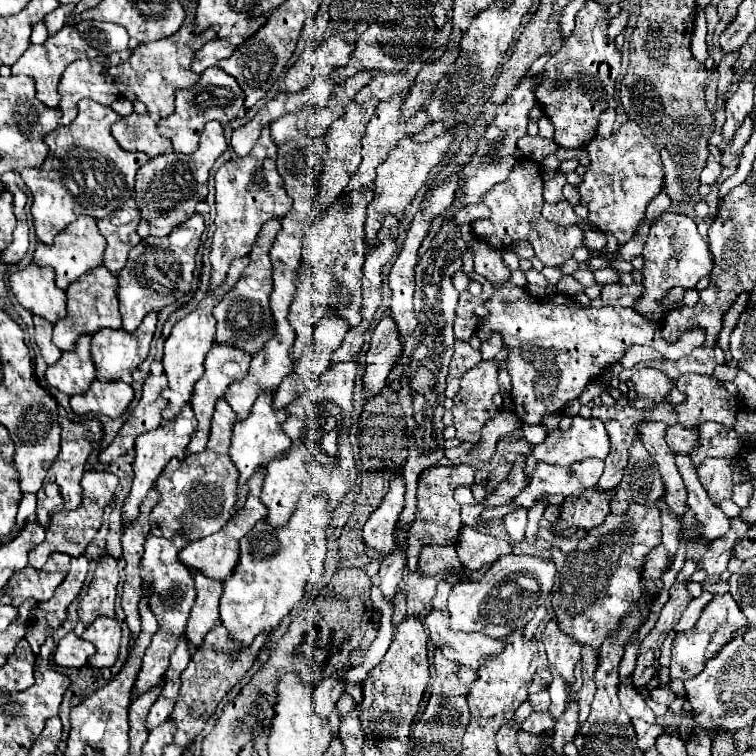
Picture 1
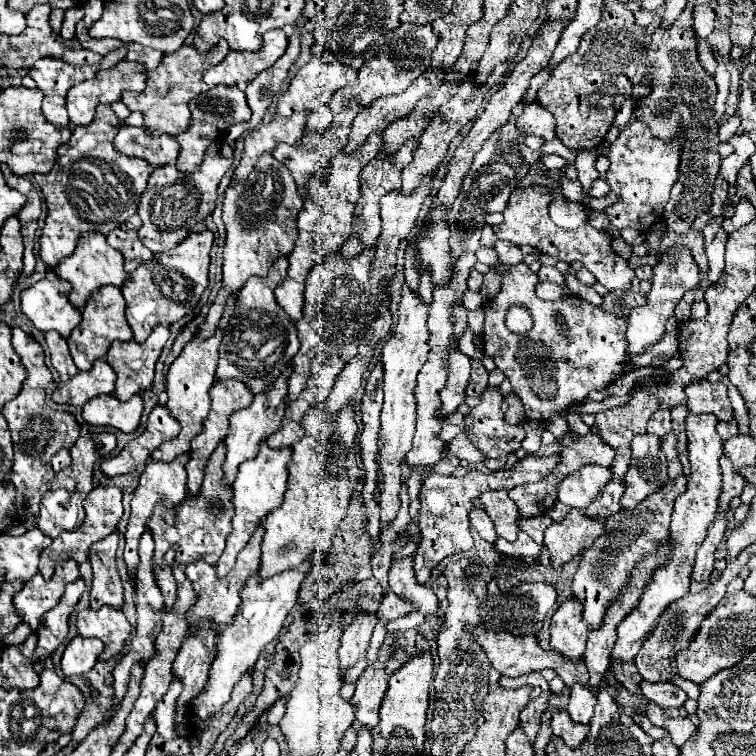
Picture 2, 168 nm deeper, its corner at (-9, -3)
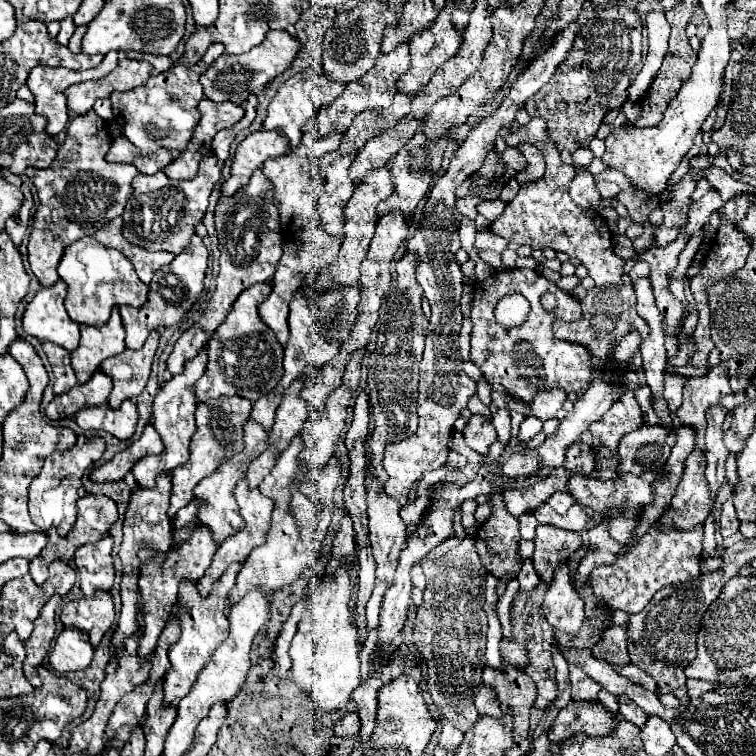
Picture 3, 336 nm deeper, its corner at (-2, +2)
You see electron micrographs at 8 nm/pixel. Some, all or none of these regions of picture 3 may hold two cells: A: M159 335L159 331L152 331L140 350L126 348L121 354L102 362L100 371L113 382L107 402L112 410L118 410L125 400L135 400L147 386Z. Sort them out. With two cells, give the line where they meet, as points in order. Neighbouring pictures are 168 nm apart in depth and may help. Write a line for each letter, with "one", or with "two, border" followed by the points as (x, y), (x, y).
A: one

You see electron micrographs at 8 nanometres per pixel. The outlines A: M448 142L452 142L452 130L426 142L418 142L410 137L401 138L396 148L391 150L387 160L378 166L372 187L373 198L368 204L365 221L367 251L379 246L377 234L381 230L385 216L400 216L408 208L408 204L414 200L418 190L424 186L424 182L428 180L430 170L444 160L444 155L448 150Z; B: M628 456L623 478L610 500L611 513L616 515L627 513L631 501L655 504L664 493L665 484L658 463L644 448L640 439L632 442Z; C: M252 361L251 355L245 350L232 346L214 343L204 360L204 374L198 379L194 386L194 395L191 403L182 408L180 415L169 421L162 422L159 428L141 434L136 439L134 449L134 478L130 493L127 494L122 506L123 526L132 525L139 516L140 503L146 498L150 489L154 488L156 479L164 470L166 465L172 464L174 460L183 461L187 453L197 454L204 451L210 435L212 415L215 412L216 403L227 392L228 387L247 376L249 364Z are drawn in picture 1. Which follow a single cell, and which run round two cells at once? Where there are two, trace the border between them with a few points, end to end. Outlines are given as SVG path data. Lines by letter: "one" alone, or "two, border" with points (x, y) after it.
A: one
B: one
C: two, border (191, 403), (190, 407), (197, 423), (187, 443), (187, 452)

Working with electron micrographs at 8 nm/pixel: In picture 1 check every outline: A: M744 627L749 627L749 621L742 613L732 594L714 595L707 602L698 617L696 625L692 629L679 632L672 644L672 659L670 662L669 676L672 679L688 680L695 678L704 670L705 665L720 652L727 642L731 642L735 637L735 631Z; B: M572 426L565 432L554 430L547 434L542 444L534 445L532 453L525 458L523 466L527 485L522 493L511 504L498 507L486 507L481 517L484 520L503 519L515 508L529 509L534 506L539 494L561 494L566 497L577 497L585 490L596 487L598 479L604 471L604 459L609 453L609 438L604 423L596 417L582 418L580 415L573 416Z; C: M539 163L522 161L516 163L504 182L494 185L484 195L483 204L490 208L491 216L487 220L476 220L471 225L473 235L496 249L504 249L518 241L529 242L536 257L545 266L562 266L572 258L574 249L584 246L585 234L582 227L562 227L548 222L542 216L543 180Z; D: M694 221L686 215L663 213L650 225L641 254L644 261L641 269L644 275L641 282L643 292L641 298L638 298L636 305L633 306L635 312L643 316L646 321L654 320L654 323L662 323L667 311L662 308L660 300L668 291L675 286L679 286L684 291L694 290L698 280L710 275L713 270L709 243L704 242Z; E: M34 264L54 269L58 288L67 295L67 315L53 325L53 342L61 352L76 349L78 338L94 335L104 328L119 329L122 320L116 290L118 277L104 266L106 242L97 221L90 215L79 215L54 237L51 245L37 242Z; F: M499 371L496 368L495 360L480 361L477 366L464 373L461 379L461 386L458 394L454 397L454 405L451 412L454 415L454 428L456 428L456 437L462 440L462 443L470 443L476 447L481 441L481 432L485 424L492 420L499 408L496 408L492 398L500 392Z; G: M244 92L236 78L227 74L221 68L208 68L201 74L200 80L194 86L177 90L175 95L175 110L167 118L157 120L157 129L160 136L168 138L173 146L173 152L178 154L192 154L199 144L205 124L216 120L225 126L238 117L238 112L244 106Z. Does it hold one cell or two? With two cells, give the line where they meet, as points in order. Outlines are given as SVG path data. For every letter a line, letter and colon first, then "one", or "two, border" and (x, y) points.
A: one
B: two, border (602, 461), (595, 457), (585, 457), (563, 466), (541, 462), (532, 471), (528, 482)
C: one
D: one
E: two, border (103, 266), (101, 265), (86, 271), (64, 290)
F: one
G: one

